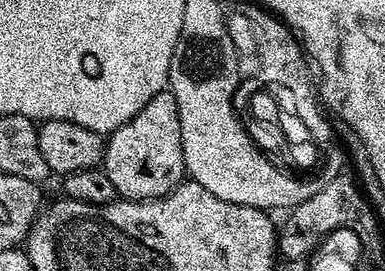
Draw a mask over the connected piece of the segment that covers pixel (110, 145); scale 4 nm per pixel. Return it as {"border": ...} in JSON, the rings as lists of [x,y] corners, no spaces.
{"border":[[[169,89],[161,90],[128,124],[116,128],[105,139],[104,153],[101,165],[106,171],[108,180],[116,188],[119,196],[126,200],[141,200],[144,198],[163,198],[170,194],[187,177],[186,165],[184,164],[184,148],[180,140],[180,112],[176,108],[176,96]]]}

